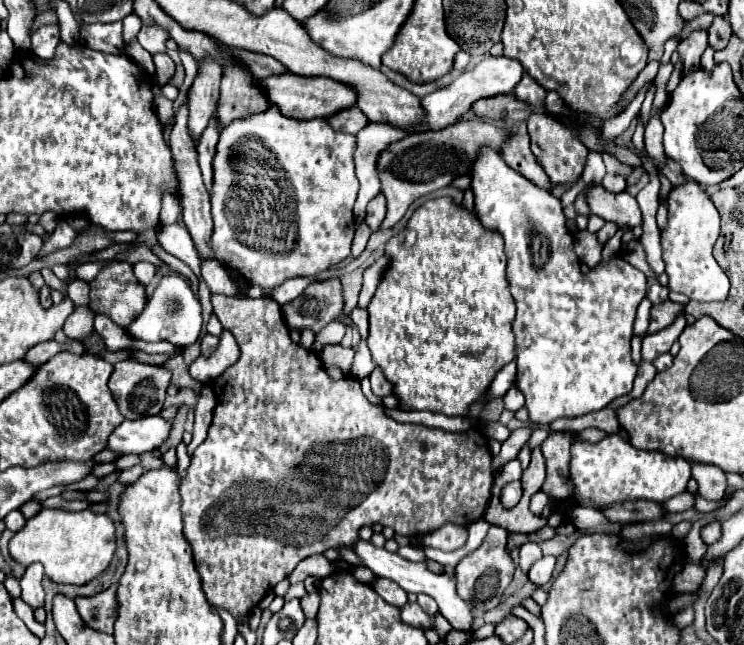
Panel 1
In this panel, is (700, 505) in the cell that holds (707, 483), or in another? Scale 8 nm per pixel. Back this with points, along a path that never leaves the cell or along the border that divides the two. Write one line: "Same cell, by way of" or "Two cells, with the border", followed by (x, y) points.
Two cells, with the border (697, 494), (706, 500), (714, 502), (717, 502), (725, 498)

